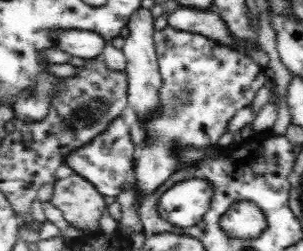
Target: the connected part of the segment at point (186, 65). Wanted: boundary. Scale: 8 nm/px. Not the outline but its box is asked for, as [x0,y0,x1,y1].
[134,27,269,211]

